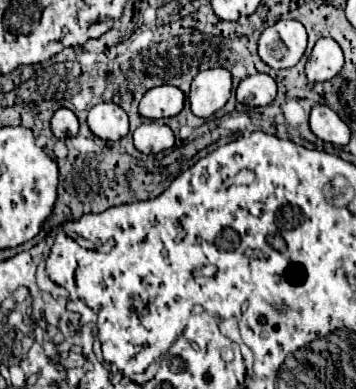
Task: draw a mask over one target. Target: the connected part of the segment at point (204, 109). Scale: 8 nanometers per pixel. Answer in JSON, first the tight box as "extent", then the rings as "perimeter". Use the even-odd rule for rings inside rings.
{"extent":[188,68,232,118],"perimeter":[[[210,68],[200,72],[192,80],[192,88],[188,96],[192,112],[200,118],[212,116],[220,108],[224,108],[224,104],[230,98],[230,90],[232,90],[232,76],[228,70]]]}

